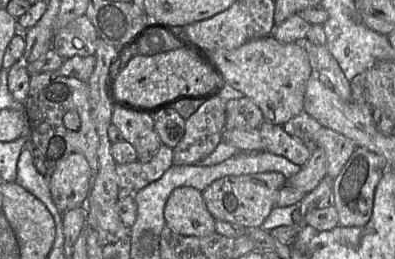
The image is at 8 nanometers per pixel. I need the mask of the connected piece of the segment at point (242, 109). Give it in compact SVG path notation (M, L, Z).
M249 97L226 102L226 129L258 129L264 116L258 105Z

